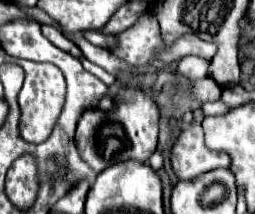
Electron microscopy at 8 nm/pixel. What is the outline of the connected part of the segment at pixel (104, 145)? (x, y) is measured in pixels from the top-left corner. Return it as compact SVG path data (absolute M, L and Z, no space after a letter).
M123 89L123 93L115 99L115 107L111 111L91 109L85 111L77 125L75 143L81 151L81 157L91 165L95 173L101 173L105 167L127 161L139 159L147 161L157 147L157 133L159 133L159 111L151 97L143 95L137 89Z

